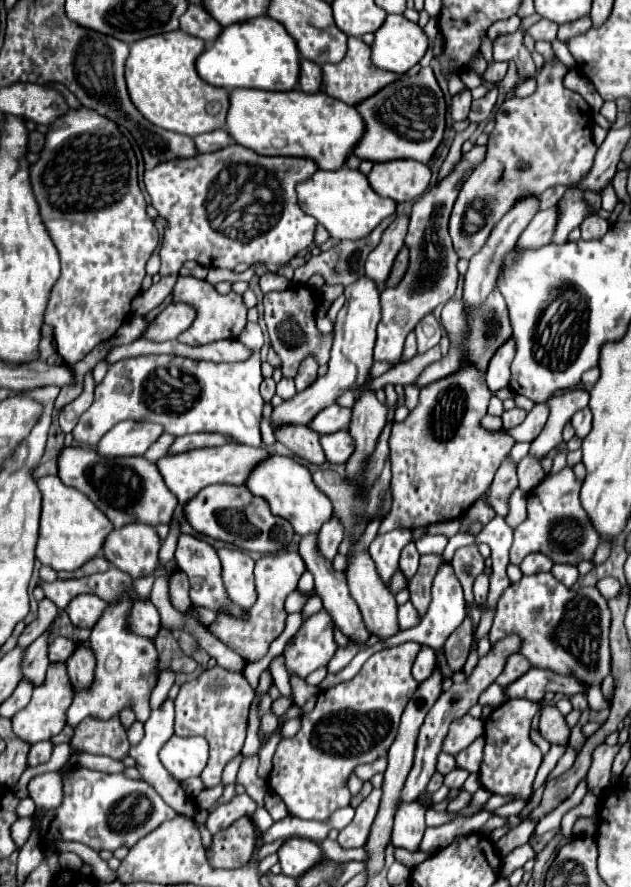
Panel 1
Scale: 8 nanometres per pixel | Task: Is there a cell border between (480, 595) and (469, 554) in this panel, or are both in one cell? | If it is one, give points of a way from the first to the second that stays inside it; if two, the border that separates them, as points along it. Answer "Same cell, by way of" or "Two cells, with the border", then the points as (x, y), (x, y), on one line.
Two cells, with the border (476, 604), (475, 595), (473, 594), (473, 584), (475, 578), (479, 574), (482, 574), (482, 571), (485, 571)

